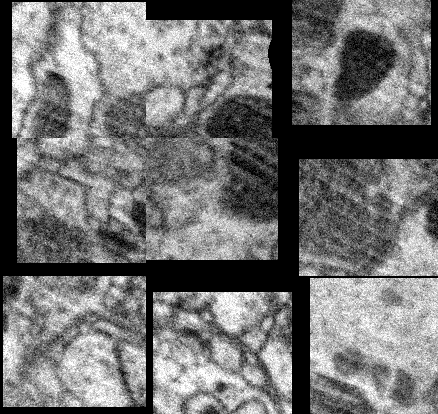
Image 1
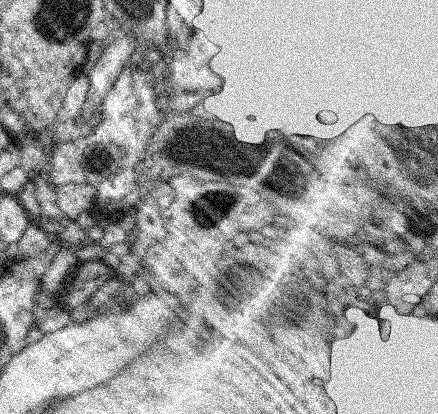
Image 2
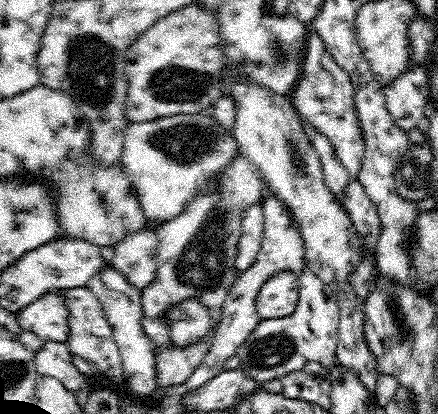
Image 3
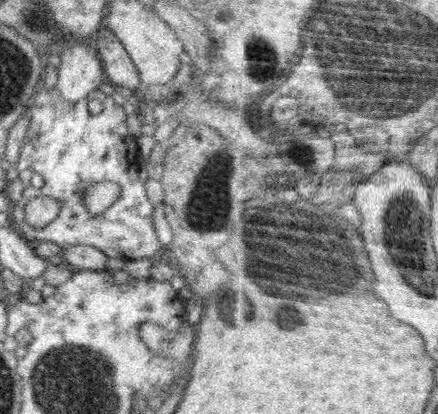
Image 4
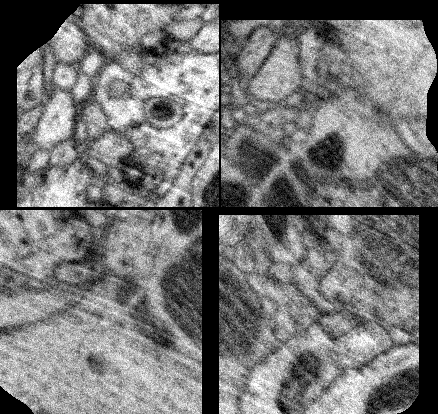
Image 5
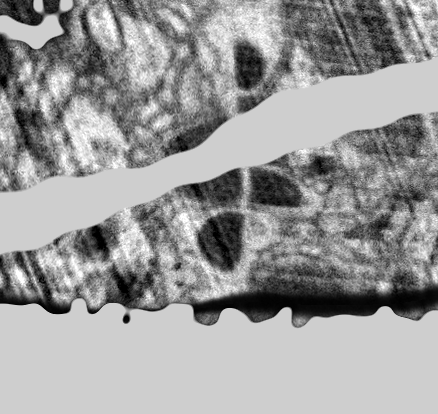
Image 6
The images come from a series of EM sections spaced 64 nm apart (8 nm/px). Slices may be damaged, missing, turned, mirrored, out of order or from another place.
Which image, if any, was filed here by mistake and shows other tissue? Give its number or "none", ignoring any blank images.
3

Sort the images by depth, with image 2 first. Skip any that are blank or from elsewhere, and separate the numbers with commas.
2, 6, 5, 1, 4

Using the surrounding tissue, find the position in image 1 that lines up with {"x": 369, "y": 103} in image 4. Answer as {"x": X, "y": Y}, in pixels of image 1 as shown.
{"x": 59, "y": 242}

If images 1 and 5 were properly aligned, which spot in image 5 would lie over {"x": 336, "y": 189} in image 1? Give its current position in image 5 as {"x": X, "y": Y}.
{"x": 411, "y": 228}

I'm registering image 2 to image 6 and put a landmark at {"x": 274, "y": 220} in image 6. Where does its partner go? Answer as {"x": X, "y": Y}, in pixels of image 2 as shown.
{"x": 269, "y": 208}

